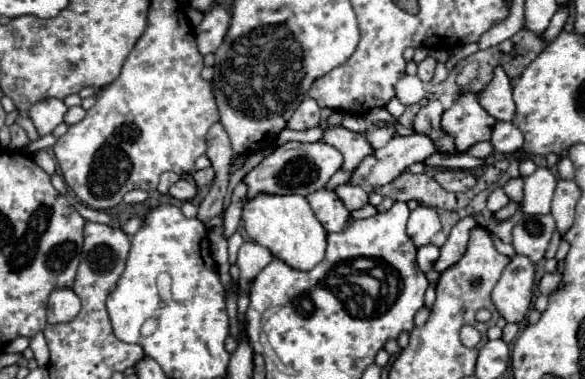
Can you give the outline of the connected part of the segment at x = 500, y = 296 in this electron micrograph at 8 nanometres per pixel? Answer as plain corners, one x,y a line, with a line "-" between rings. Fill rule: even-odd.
515,256
505,266
497,286
491,292
491,300
499,314
513,324
521,324
527,316
533,298
535,266
525,256

